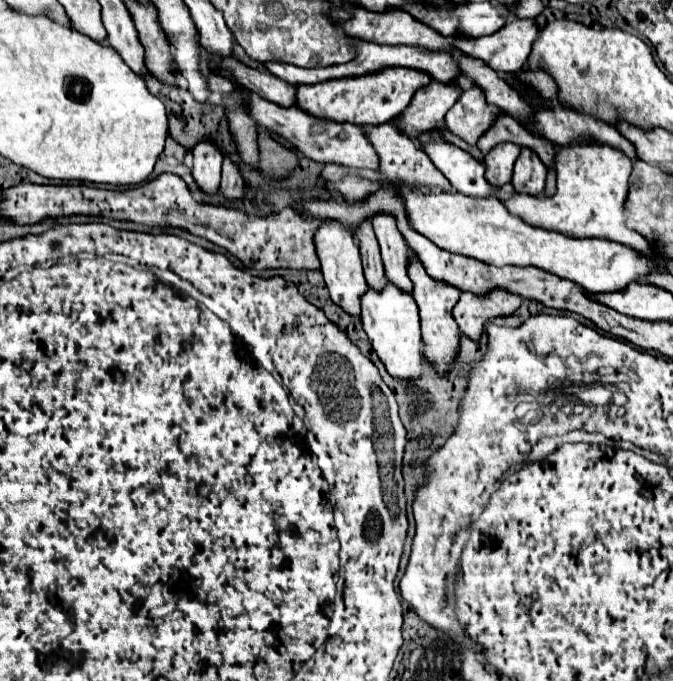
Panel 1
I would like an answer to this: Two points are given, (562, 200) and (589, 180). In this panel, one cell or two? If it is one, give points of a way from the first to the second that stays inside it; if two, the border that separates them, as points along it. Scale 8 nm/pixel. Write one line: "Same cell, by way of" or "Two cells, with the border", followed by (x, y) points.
Same cell, by way of (580, 198)

